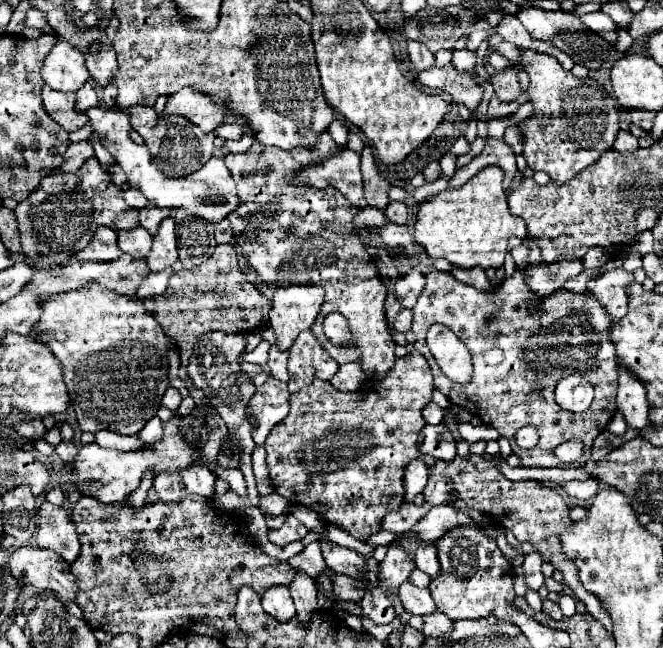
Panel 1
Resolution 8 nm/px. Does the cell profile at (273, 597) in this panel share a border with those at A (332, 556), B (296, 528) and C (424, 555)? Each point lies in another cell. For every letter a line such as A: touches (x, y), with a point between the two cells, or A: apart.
A: apart
B: apart
C: apart

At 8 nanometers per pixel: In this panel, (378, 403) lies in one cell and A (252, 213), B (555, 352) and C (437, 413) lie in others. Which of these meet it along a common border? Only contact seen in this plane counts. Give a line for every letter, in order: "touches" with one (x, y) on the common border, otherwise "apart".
A: touches (388, 371)
B: touches (428, 364)
C: touches (421, 412)

